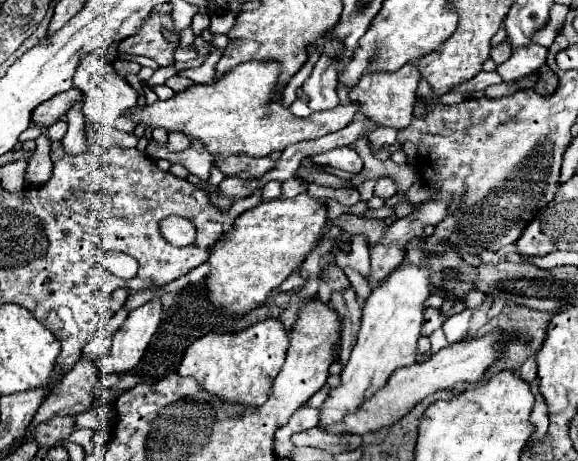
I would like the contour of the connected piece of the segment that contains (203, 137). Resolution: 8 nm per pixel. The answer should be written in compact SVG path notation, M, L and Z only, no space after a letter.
M248 61L242 65L236 65L226 75L222 75L218 81L206 83L206 85L190 85L186 91L176 93L168 101L156 101L154 105L134 107L126 113L132 113L132 119L136 123L146 123L148 127L164 127L168 131L184 131L190 141L202 141L210 153L220 153L224 157L234 153L246 153L250 157L266 157L272 151L284 151L284 147L308 139L318 139L328 133L334 133L338 129L344 129L354 115L360 111L360 103L348 103L338 105L334 109L316 111L310 117L296 117L284 103L282 103L282 87L280 87L280 63L278 61Z

